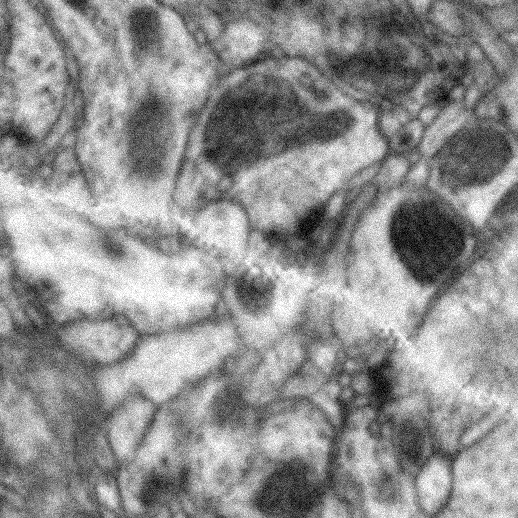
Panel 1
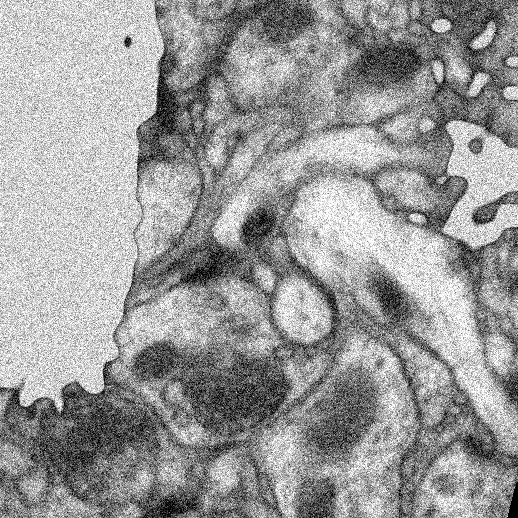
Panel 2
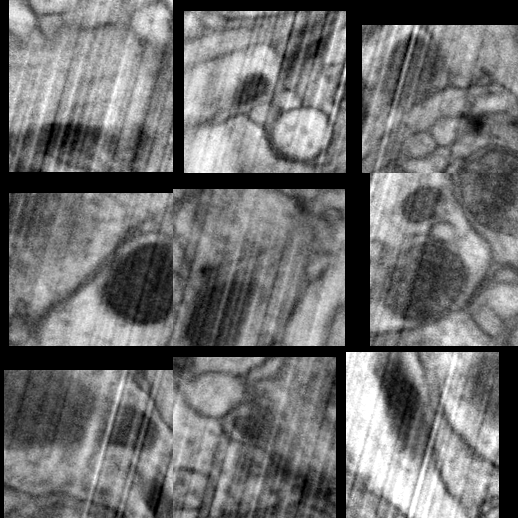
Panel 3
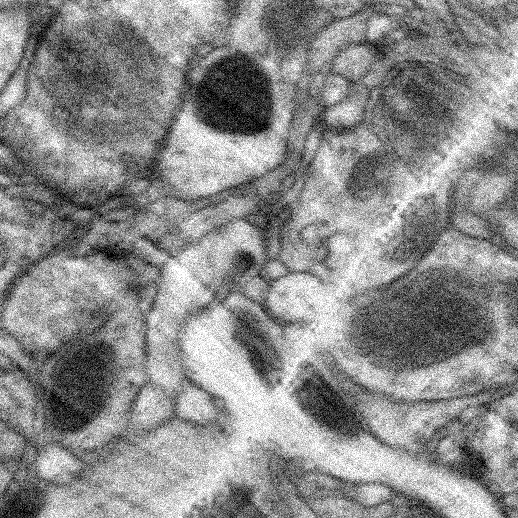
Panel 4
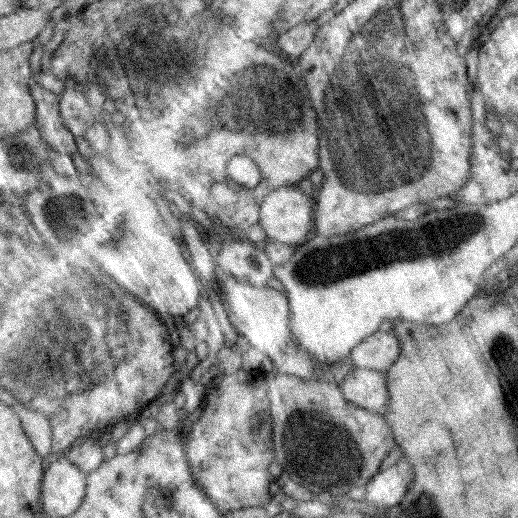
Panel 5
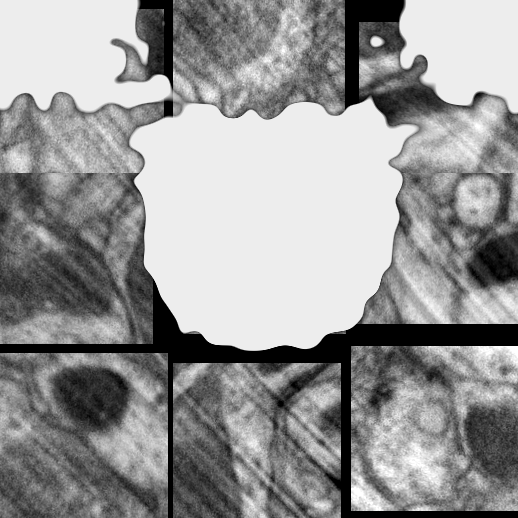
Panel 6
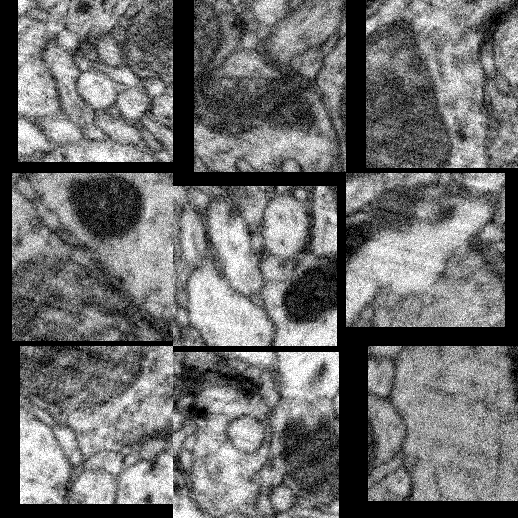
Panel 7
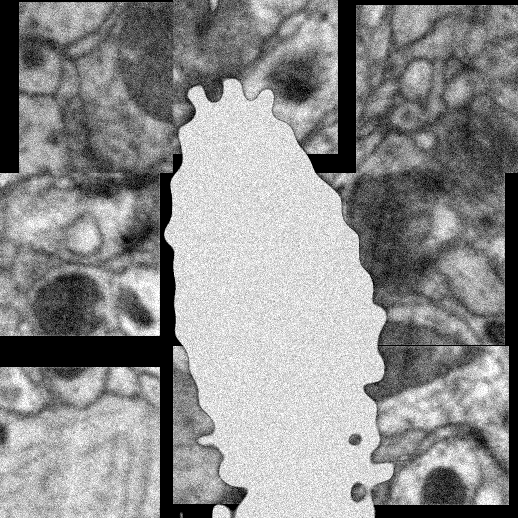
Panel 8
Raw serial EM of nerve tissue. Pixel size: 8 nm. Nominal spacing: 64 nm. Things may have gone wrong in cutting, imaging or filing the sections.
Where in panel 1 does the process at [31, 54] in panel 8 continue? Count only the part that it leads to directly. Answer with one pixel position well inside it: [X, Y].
[432, 484]

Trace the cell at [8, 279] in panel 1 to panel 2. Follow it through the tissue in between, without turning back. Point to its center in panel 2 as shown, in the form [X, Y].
[494, 294]

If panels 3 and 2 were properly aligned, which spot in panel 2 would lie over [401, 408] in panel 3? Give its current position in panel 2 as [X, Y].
[402, 305]

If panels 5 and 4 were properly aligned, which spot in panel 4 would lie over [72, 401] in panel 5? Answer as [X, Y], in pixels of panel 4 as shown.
[43, 122]

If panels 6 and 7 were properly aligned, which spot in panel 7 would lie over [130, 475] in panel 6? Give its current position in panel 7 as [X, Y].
[146, 307]

